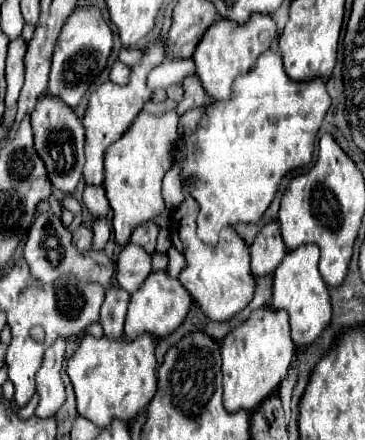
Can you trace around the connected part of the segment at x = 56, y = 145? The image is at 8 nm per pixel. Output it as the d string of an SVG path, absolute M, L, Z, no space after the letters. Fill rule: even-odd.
M43 93L37 97L35 109L31 113L31 127L33 127L33 139L35 139L35 151L43 159L47 173L51 177L51 183L55 189L63 193L73 193L77 183L81 181L81 169L83 169L83 141L85 141L85 131L77 115L73 113L71 107L61 103L55 95Z

